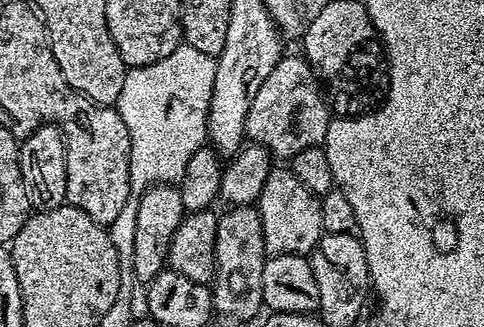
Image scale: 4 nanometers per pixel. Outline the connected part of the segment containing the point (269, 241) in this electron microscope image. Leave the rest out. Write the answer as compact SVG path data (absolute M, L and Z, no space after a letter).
M273 166L270 177L266 177L266 185L262 185L258 206L262 217L264 250L268 255L308 255L318 245L321 235L325 234L320 199L306 189L306 185L302 185L302 181L298 181L287 166Z

